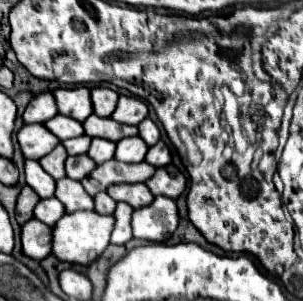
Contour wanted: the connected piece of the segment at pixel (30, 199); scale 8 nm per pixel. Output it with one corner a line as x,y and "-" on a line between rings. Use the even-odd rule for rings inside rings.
25,186
17,198
17,222
25,224
27,220
33,218
33,210
37,206
41,198
37,196
37,192
31,190
31,186

